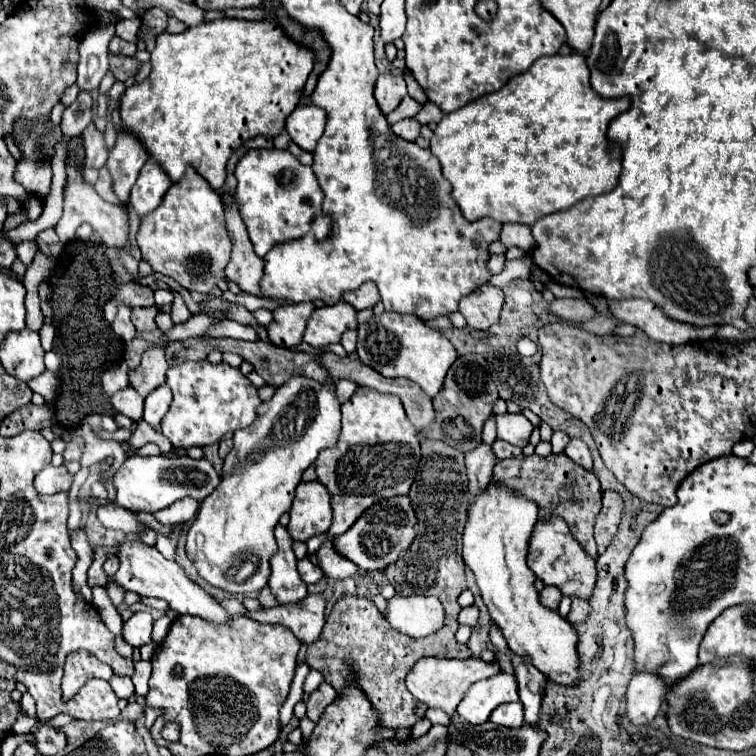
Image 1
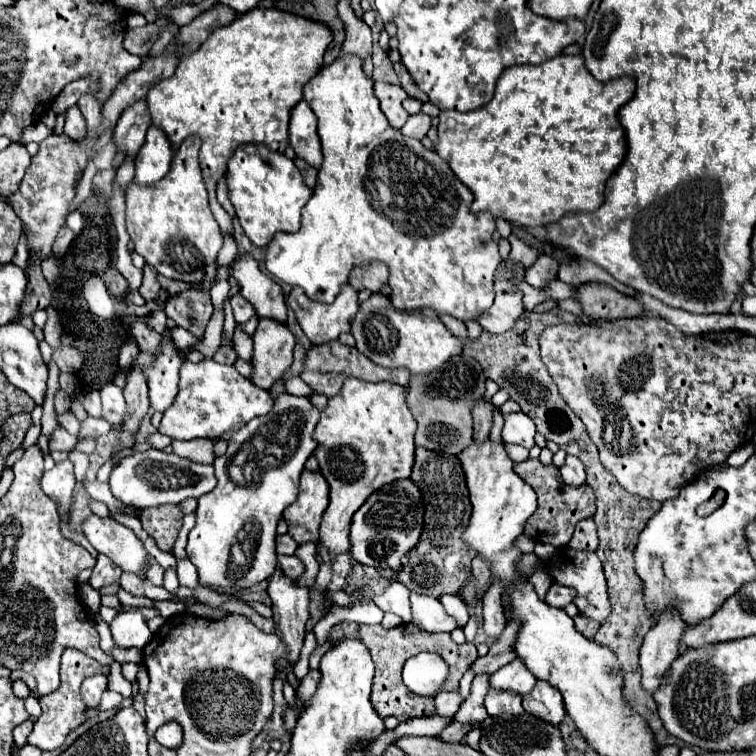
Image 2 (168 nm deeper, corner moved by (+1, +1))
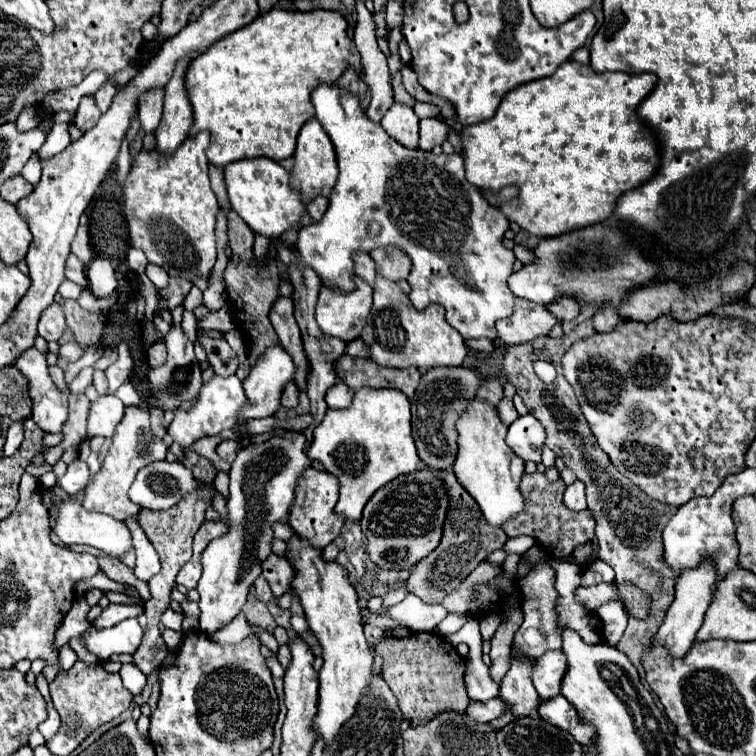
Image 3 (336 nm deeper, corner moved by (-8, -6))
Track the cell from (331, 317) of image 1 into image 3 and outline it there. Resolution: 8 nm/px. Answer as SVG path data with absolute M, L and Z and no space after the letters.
M354 275L354 281L356 281L356 289L348 291L348 293L320 283L320 295L318 295L318 305L316 305L316 321L318 321L320 329L326 335L338 337L338 339L342 339L346 343L360 337L360 333L362 333L362 329L366 325L368 313L372 309L372 291L374 289L364 279L360 279L358 275Z

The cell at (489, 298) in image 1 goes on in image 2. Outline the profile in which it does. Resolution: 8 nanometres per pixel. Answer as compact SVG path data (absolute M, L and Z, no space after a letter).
M497 278L495 280L495 302L487 312L483 312L477 318L477 322L483 326L483 330L491 334L507 332L525 310L521 298L523 294L515 284L509 284Z

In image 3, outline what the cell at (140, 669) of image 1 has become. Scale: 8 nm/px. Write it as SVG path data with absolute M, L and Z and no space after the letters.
M132 663L128 665L122 665L120 669L120 677L122 677L122 683L124 687L132 693L132 695L140 695L144 685L146 685L146 675Z

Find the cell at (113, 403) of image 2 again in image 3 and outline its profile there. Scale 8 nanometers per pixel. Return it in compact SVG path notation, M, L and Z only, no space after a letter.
M114 395L98 397L88 411L88 437L112 437L116 425L124 417L124 403Z

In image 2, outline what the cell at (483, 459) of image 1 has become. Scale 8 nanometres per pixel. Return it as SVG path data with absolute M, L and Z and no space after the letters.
M479 400L473 408L473 420L475 420L475 434L473 434L475 442L477 444L487 442L491 432L491 422L493 422L493 408L483 400Z

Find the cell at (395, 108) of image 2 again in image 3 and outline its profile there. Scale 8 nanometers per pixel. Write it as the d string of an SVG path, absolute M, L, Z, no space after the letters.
M394 103L382 119L382 127L390 133L394 141L400 145L414 149L418 147L418 117L416 113L402 103Z

